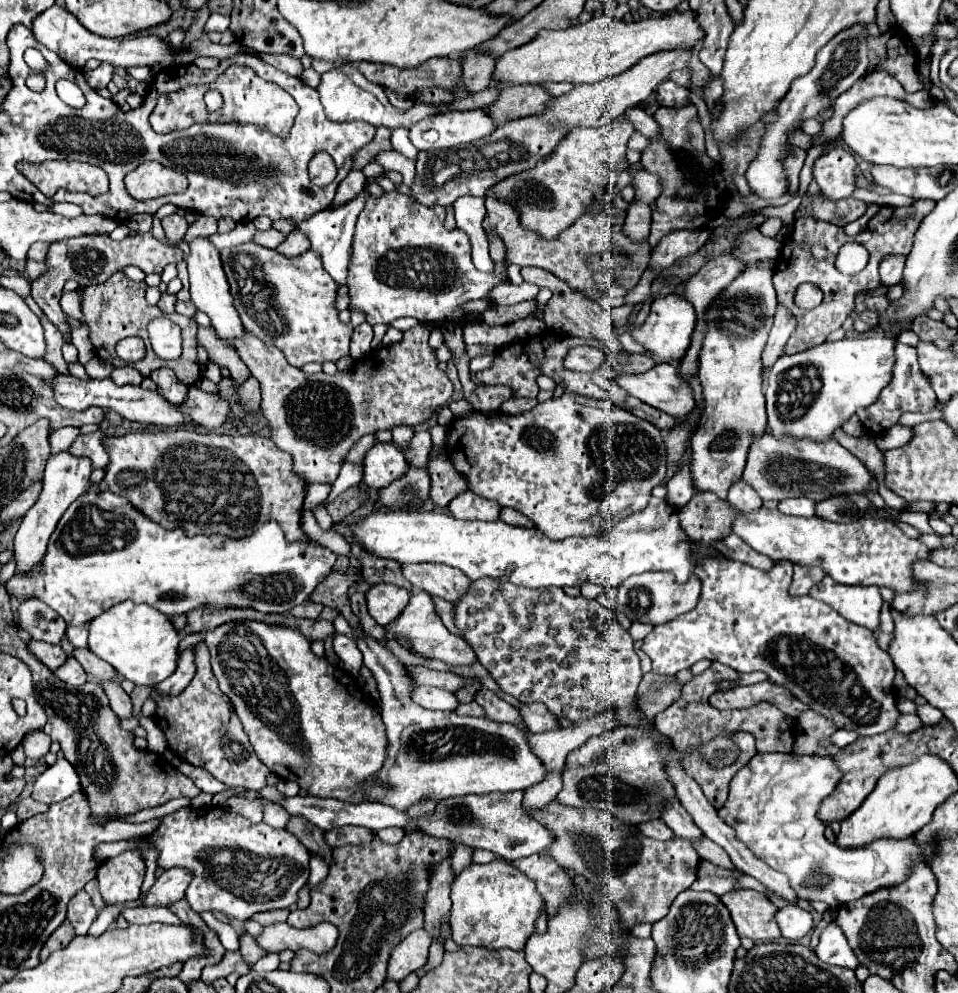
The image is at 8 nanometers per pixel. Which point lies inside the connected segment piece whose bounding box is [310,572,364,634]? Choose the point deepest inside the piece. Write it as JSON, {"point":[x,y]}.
{"point":[332,592]}

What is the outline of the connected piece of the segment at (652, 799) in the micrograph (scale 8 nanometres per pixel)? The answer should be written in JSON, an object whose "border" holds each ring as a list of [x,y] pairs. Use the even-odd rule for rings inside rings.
{"border":[[[614,728],[606,734],[588,738],[578,750],[572,750],[566,758],[564,788],[556,796],[558,804],[576,808],[606,810],[614,818],[626,824],[642,824],[660,818],[664,808],[662,800],[674,796],[674,788],[664,774],[664,756],[658,752],[656,742],[670,742],[662,734],[654,734],[654,740],[638,728]],[[604,752],[610,756],[604,758]]]}

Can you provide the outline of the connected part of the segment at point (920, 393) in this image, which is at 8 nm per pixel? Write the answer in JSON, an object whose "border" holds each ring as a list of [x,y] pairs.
{"border":[[[896,344],[896,362],[894,362],[894,378],[890,380],[890,386],[882,388],[882,394],[878,398],[878,402],[870,404],[868,408],[860,410],[858,416],[862,420],[862,424],[874,434],[882,434],[884,430],[892,428],[900,414],[904,412],[930,412],[936,408],[936,394],[930,386],[930,382],[926,380],[926,376],[922,374],[918,360],[916,360],[916,348],[914,346],[906,346],[906,344]]]}

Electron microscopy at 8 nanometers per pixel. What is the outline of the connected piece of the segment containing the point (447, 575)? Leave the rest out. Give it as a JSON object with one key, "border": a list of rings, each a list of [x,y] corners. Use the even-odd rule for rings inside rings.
{"border":[[[410,564],[402,566],[404,578],[418,590],[424,590],[434,596],[442,596],[448,602],[456,602],[470,586],[470,578],[462,570],[438,564]]]}

